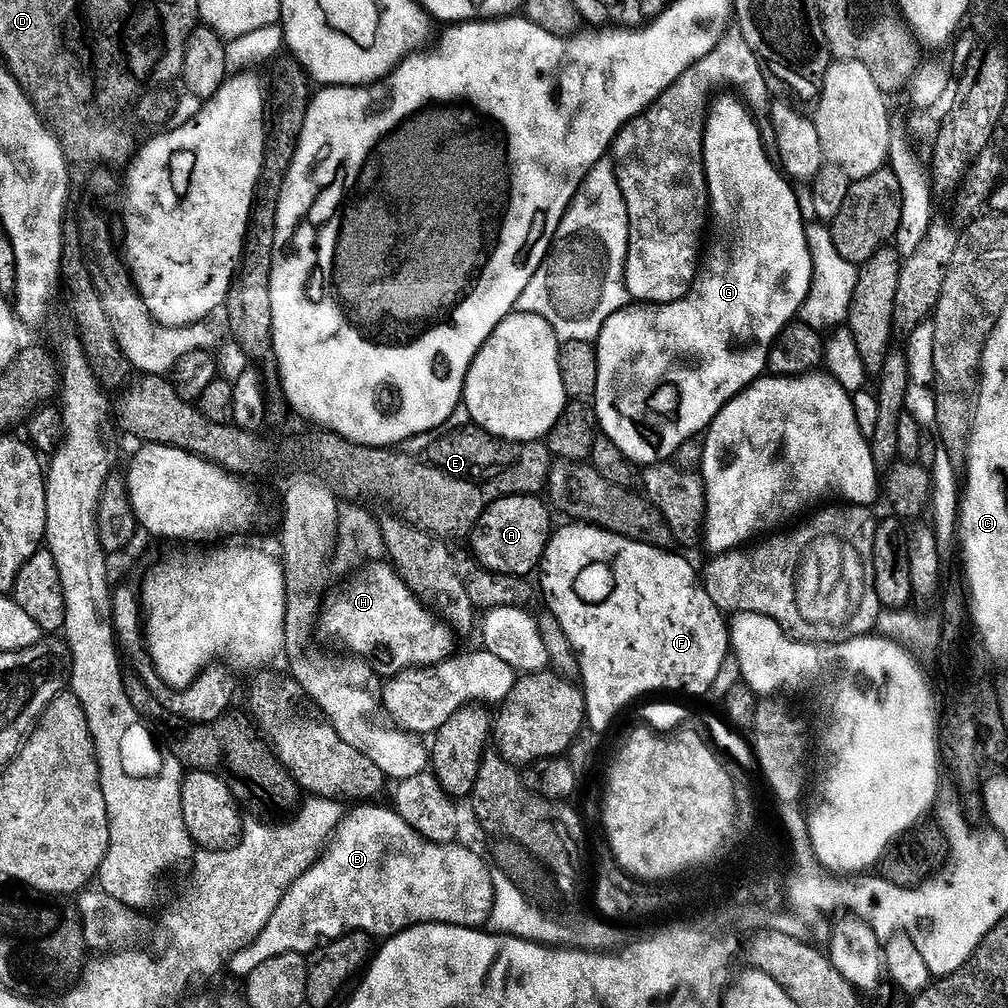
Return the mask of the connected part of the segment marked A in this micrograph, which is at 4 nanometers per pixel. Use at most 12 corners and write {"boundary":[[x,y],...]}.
{"boundary":[[504,496],[471,533],[481,569],[527,577],[550,539],[550,508]]}

